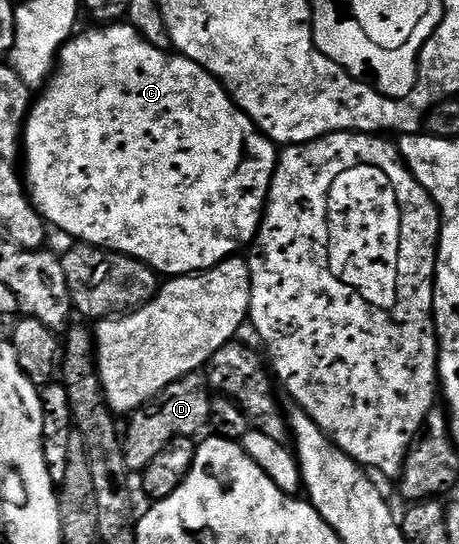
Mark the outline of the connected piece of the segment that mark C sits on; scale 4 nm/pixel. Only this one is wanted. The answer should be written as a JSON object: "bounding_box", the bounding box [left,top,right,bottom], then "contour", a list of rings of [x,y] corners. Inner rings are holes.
{"bounding_box":[23,21,279,277],"contour":[[[118,21],[108,25],[94,26],[94,31],[82,30],[61,48],[53,74],[44,84],[41,96],[32,100],[29,115],[25,118],[23,136],[23,182],[33,206],[50,228],[66,231],[73,241],[90,243],[93,247],[104,247],[135,257],[149,264],[158,276],[176,277],[195,275],[219,265],[225,259],[234,258],[245,246],[252,244],[261,227],[261,216],[269,201],[269,190],[279,158],[278,148],[257,128],[244,113],[233,104],[233,98],[226,93],[220,79],[204,71],[195,61],[185,55],[178,55],[155,49],[128,22]]]}

